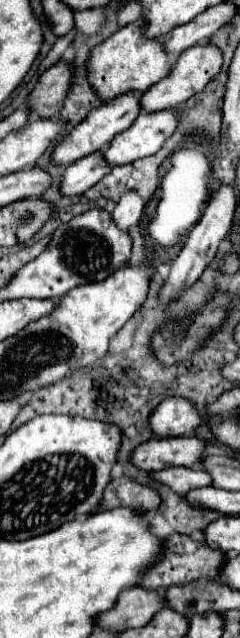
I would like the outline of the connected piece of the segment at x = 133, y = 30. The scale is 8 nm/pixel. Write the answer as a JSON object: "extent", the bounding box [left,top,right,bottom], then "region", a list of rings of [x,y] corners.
{"extent":[87,20,175,104],"region":[[[137,20],[125,28],[119,28],[89,52],[87,80],[101,104],[111,102],[127,92],[145,92],[155,82],[165,78],[171,70],[171,64],[175,64],[175,58],[163,52],[159,40],[149,40],[143,36],[143,28],[145,24]]]}

